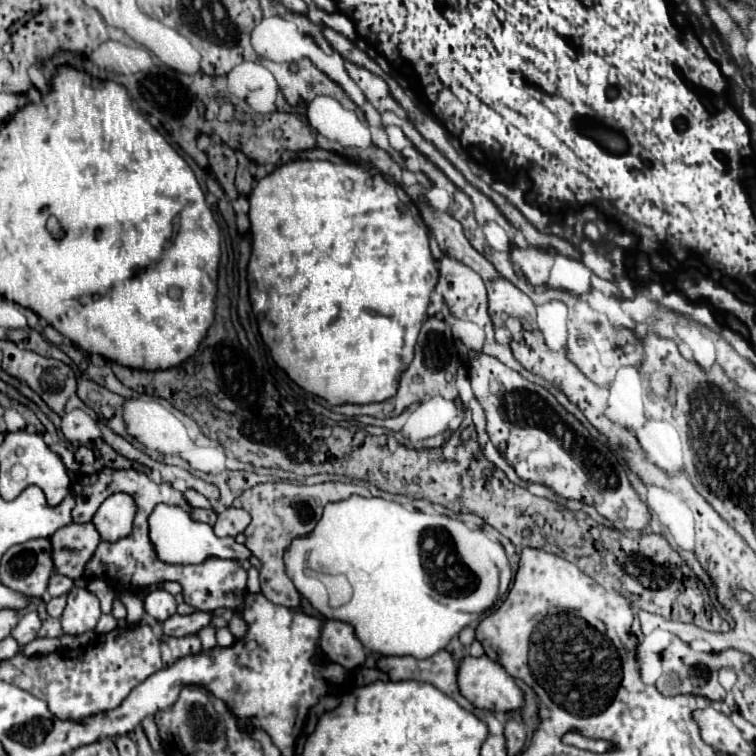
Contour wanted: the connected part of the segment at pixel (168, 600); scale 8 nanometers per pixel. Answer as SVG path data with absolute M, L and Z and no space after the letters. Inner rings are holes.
M155 589L145 597L145 611L147 615L155 617L157 621L167 621L171 615L177 613L175 597L165 589Z

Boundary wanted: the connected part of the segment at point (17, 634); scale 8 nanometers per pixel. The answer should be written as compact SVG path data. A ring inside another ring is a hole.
M29 611L21 617L19 625L11 631L11 635L15 637L15 641L23 647L27 645L29 641L33 641L37 637L37 631L41 629L41 619L37 615L37 611Z

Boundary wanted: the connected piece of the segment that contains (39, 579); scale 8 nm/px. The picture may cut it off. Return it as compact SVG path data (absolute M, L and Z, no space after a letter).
M31 539L15 545L1 559L1 581L31 597L41 597L47 591L53 571L49 539Z

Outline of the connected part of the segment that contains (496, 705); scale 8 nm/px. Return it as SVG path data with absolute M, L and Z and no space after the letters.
M487 655L477 657L477 659L465 657L463 663L459 665L457 675L459 675L461 695L479 709L489 709L491 713L509 713L509 711L517 711L525 705L525 695L519 689L519 685L515 683L515 679L511 675L507 675L507 671L499 663L489 659Z

